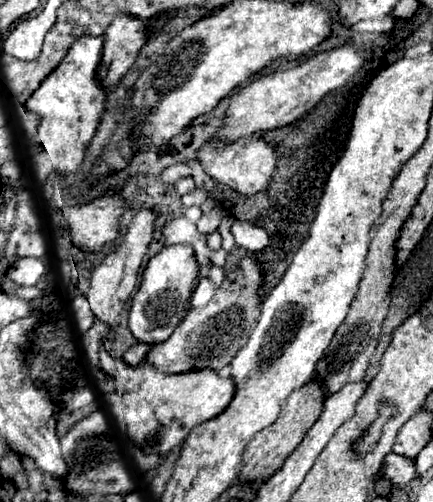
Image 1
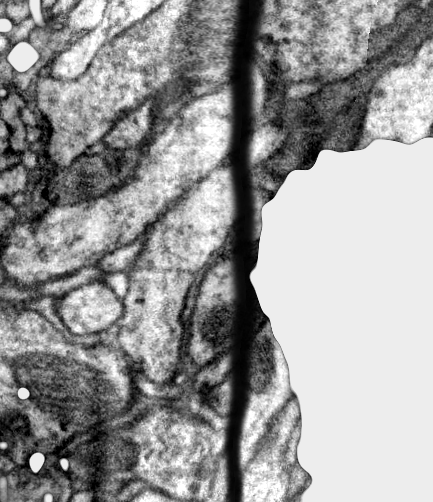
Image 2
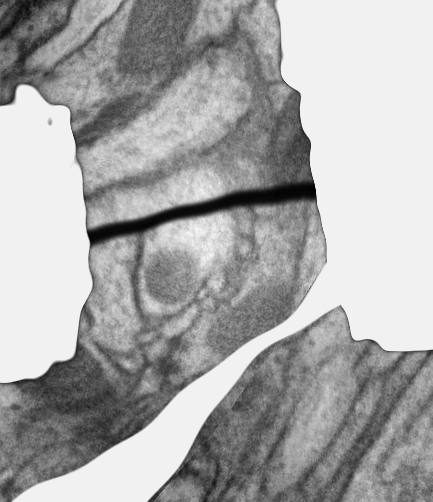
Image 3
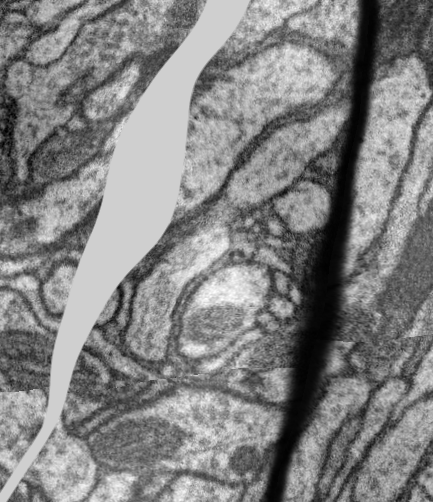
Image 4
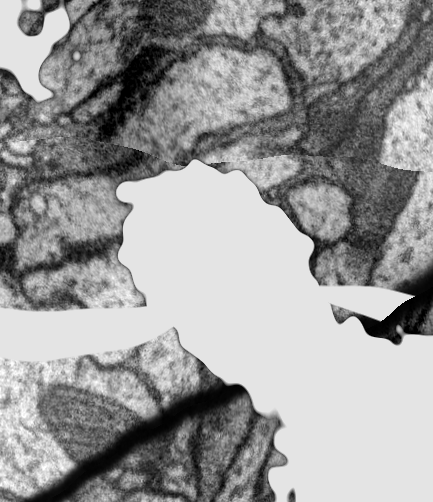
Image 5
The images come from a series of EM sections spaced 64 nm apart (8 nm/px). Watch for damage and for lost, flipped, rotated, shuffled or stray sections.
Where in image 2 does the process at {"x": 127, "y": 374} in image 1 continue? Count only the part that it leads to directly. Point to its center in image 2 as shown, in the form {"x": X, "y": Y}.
{"x": 180, "y": 455}

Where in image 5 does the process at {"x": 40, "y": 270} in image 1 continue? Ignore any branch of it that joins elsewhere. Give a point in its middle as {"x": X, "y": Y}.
{"x": 0, "y": 230}

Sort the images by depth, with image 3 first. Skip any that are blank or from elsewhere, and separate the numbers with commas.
3, 5, 2, 4, 1

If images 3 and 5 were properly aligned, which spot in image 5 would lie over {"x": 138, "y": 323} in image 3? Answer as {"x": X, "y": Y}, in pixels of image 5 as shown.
{"x": 202, "y": 382}

